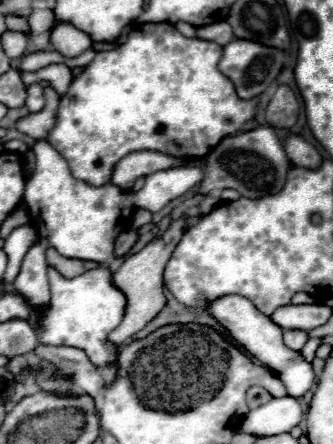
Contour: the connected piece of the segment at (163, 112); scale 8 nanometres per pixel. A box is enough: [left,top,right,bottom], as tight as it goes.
[46,22,256,186]

